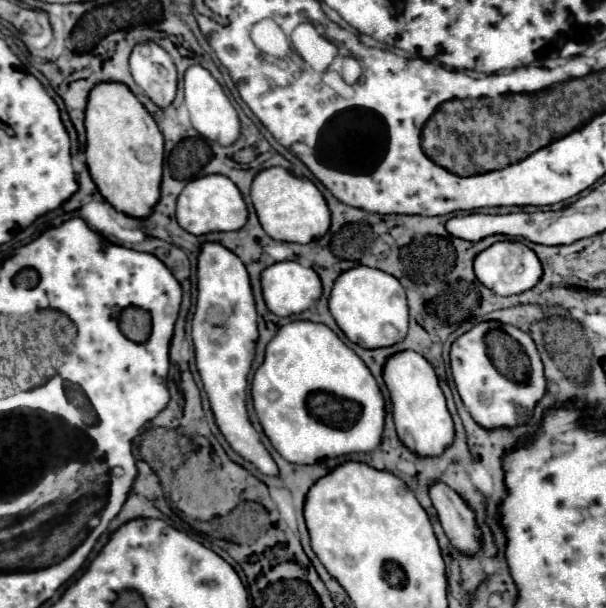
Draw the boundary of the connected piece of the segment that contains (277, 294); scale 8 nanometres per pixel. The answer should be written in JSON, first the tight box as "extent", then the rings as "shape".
{"extent":[262,261,322,317],"shape":[[[280,261],[262,271],[262,293],[268,309],[274,315],[290,317],[308,311],[322,295],[322,281],[312,267],[304,267],[298,261]]]}

